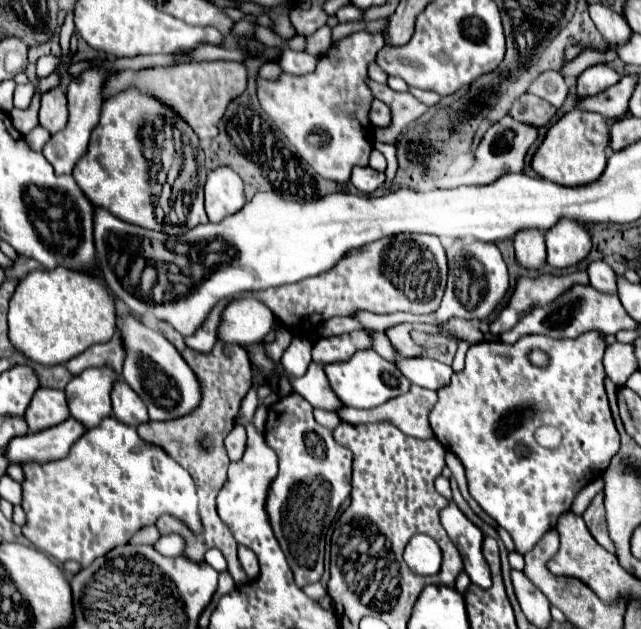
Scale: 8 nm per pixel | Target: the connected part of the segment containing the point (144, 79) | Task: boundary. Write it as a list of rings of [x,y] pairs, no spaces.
[[[189,62],[175,64],[169,68],[145,68],[139,72],[121,70],[107,80],[105,98],[121,92],[123,88],[137,86],[147,94],[163,100],[165,106],[173,108],[195,132],[201,140],[215,138],[219,134],[219,120],[223,112],[235,96],[241,96],[247,88],[247,66],[243,62]]]

